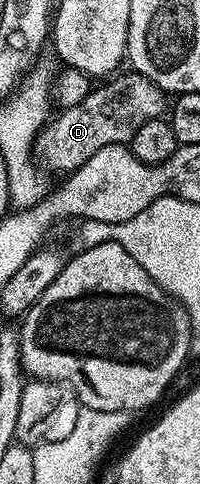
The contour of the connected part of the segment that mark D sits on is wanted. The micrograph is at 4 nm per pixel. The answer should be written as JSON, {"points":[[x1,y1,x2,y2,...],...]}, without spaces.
{"points":[[137,73,122,74,107,78,103,82,106,84,103,87,95,86,90,95,84,97,84,101,80,101,80,105,61,108,57,112,59,115,55,114,47,122,45,128,38,132,32,148,39,164,47,163,52,170,63,171,62,173,74,171,80,165,84,165,84,161,96,149,119,142,118,127,139,127,144,121,159,118,167,110,167,92,148,81,148,77]]}

